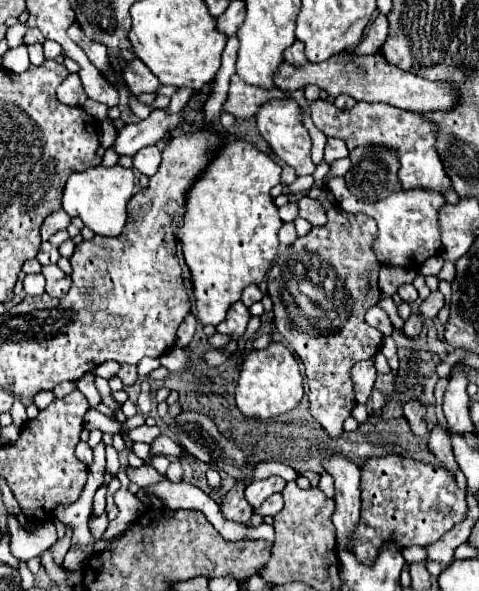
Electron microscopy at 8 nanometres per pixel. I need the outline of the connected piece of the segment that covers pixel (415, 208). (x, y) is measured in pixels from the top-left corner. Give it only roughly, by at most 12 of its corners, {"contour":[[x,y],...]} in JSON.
{"contour":[[343,178],[327,182],[339,208],[375,218],[379,264],[421,266],[441,250],[427,188],[365,204]]}

